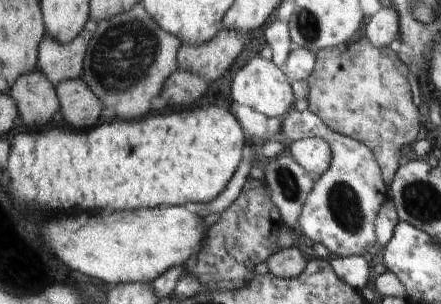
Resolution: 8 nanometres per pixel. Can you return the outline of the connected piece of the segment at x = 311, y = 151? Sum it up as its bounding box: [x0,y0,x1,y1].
[289,138,332,177]

